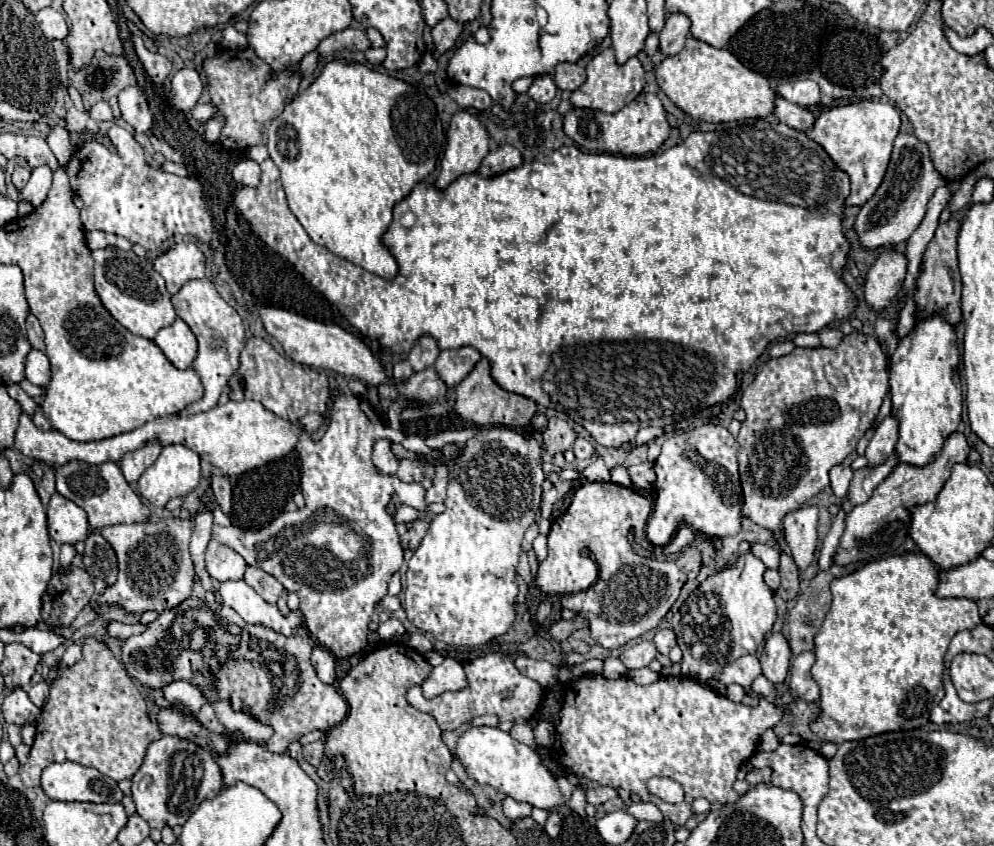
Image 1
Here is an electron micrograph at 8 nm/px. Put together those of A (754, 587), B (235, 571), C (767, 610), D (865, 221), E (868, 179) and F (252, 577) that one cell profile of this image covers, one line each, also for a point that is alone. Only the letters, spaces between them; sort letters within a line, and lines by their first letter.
A C
B
D
E
F

